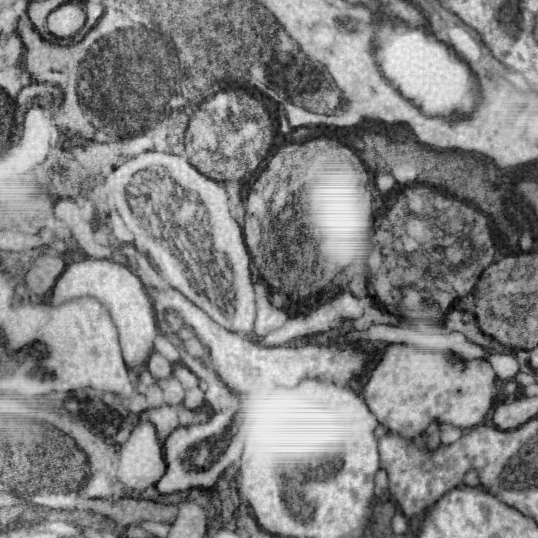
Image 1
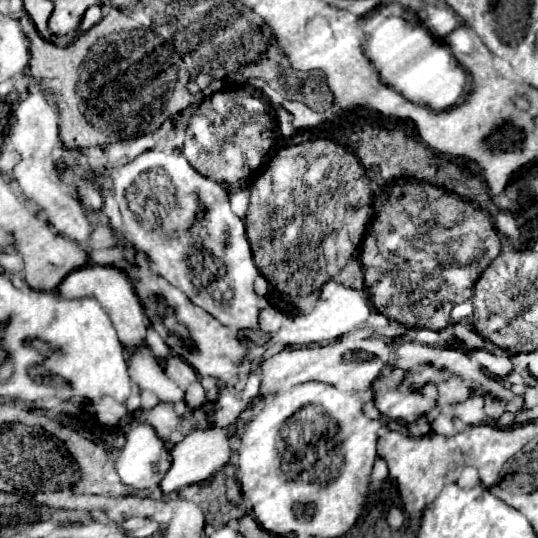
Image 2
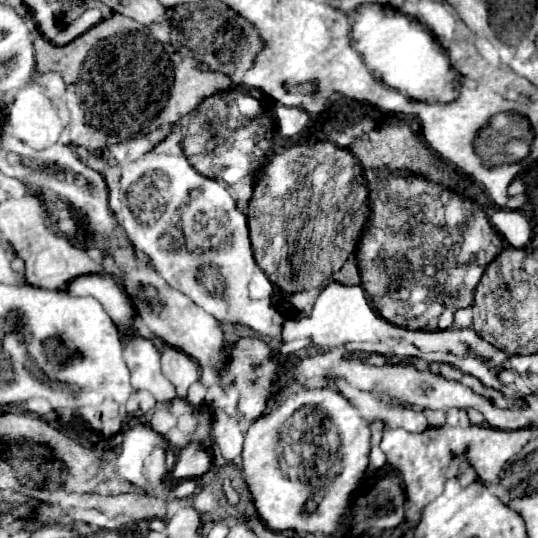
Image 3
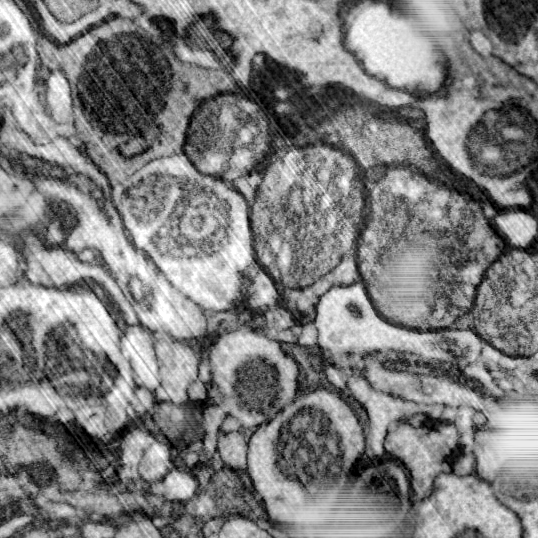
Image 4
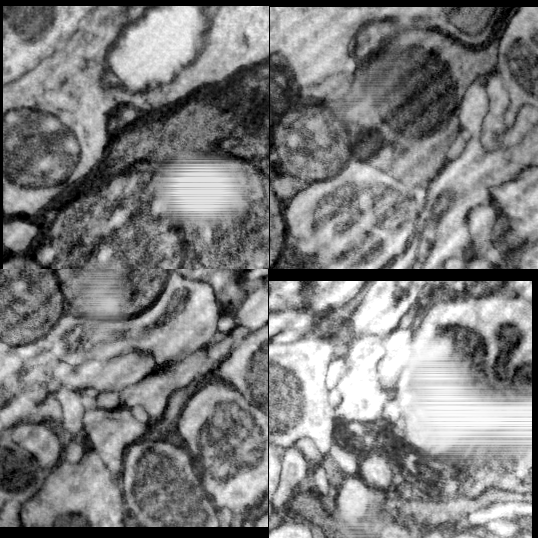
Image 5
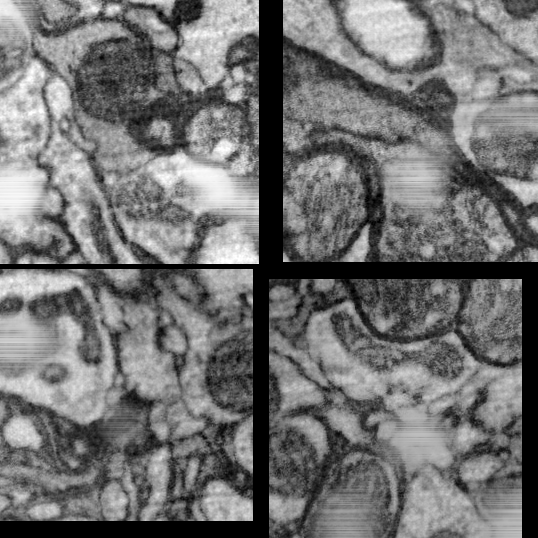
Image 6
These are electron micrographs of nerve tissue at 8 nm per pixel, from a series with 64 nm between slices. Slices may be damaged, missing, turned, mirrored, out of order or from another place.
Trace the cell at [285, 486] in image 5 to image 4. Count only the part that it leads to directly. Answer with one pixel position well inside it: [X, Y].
[233, 448]

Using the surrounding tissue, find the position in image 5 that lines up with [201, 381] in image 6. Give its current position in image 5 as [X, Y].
[313, 410]

